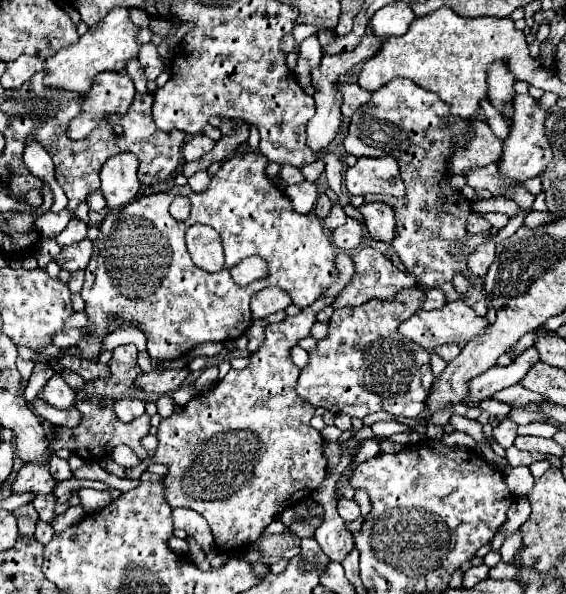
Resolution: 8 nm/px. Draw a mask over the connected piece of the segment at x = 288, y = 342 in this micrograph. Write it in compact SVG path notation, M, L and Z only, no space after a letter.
M339 252L337 266L341 266L343 284L335 282L333 286L329 286L329 290L321 298L317 298L313 306L301 310L297 316L267 326L265 342L255 354L249 356L247 368L229 370L227 376L219 380L209 392L197 394L181 408L181 412L173 412L159 424L159 448L153 460L169 466L169 472L165 476L165 498L173 508L183 506L199 512L207 520L219 550L235 550L253 544L259 534L273 522L273 518L277 518L287 506L293 506L301 498L309 496L309 492L315 492L327 476L323 438L309 424L315 408L305 404L295 392L299 370L297 366L293 368L289 354L299 340L311 336L317 314L325 306L333 304L337 294L345 288L345 282L355 276L353 258L347 252Z

